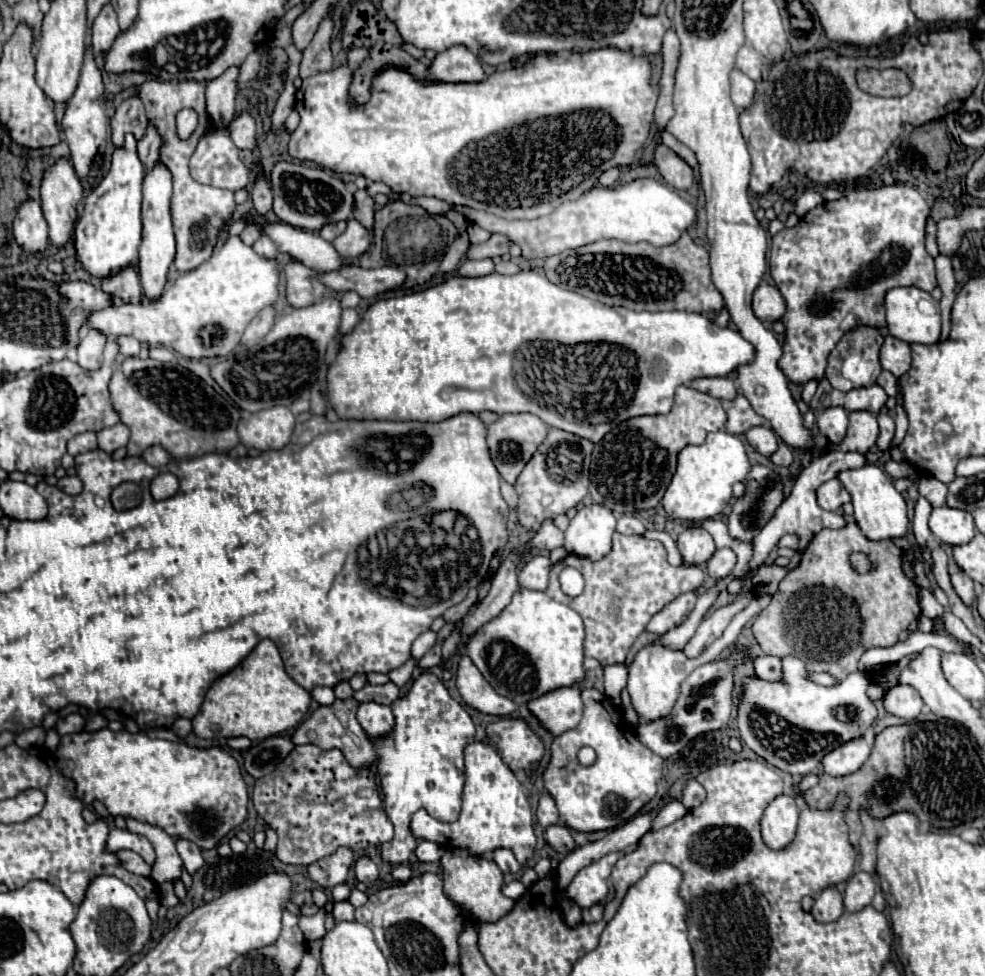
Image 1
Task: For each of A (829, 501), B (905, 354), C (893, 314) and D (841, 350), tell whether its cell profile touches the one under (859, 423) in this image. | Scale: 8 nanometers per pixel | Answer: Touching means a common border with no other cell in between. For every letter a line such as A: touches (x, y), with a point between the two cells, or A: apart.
A: apart
B: apart
C: apart
D: apart

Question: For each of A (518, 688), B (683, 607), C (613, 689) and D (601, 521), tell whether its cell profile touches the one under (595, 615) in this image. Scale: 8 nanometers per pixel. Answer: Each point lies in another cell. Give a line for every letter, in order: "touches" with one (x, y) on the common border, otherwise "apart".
A: touches (575, 611)
B: touches (667, 602)
C: touches (614, 663)
D: touches (599, 558)

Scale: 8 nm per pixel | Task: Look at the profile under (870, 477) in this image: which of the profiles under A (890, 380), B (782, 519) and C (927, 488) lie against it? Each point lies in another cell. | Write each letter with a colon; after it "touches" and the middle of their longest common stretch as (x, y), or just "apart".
A: apart
B: touches (850, 468)
C: apart

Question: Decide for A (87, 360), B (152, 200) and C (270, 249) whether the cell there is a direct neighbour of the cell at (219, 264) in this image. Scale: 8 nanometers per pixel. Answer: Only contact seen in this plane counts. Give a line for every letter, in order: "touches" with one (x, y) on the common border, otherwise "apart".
A: touches (99, 331)
B: touches (159, 298)
C: touches (261, 256)

